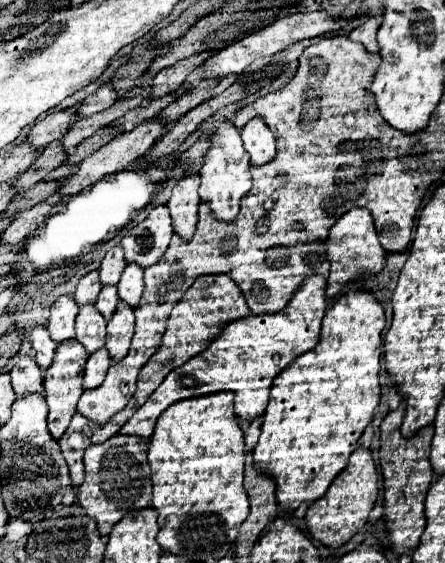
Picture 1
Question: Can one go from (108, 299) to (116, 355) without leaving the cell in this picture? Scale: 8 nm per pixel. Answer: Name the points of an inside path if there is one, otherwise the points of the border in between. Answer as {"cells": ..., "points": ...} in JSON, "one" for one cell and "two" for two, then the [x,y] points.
{"cells":"two","points":[[106,322],[112,319],[112,316],[116,313],[116,308],[118,307],[120,302]]}

